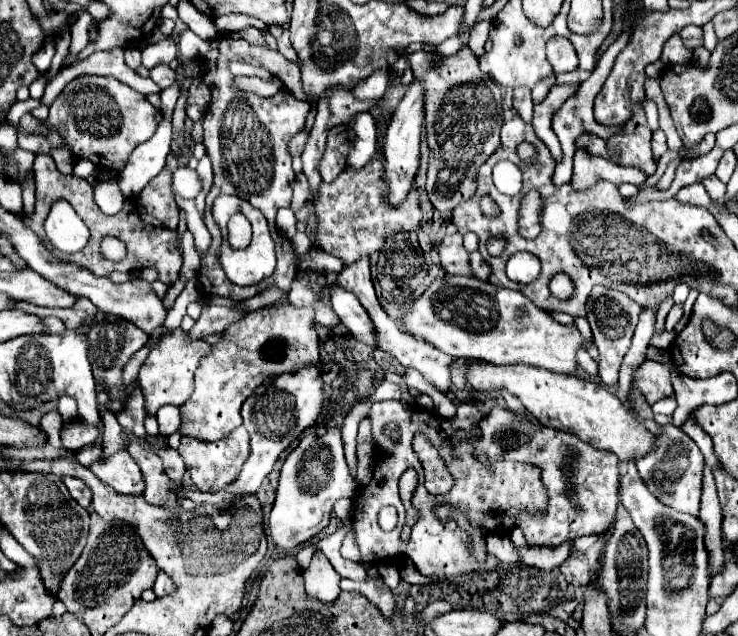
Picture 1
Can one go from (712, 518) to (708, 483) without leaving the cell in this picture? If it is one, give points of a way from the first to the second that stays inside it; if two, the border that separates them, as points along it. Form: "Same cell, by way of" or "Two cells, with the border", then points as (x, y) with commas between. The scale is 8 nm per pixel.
Same cell, by way of (709, 501)

